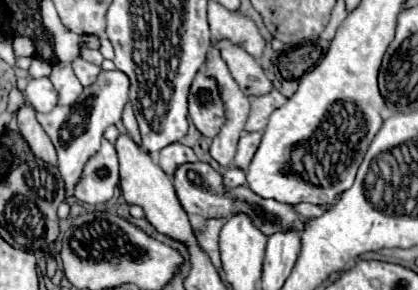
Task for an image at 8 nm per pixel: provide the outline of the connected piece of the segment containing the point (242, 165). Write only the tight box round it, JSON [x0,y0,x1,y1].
[235,133,261,171]

